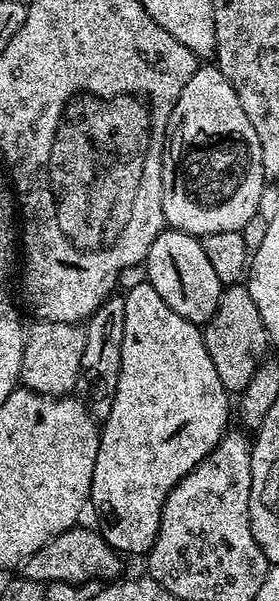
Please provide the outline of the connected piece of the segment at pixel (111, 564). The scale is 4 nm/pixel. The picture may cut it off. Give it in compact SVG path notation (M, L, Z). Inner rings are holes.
M74 527L55 535L35 555L26 559L25 564L20 566L20 576L30 577L36 581L100 581L102 583L112 582L120 578L121 561L117 550L107 544L104 536L93 529L81 529Z

